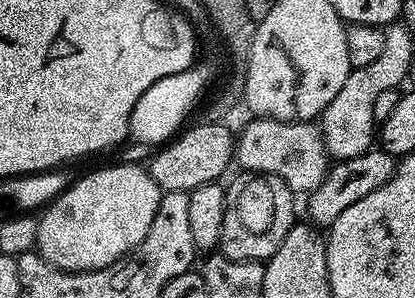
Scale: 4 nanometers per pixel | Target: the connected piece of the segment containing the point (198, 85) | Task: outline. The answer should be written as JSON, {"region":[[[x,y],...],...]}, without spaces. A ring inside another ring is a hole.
{"region":[[[213,59],[200,60],[184,70],[183,73],[172,74],[160,78],[155,85],[143,93],[132,110],[130,134],[142,146],[164,144],[168,142],[183,126],[183,121],[192,111],[205,86],[217,73],[217,63]]]}

